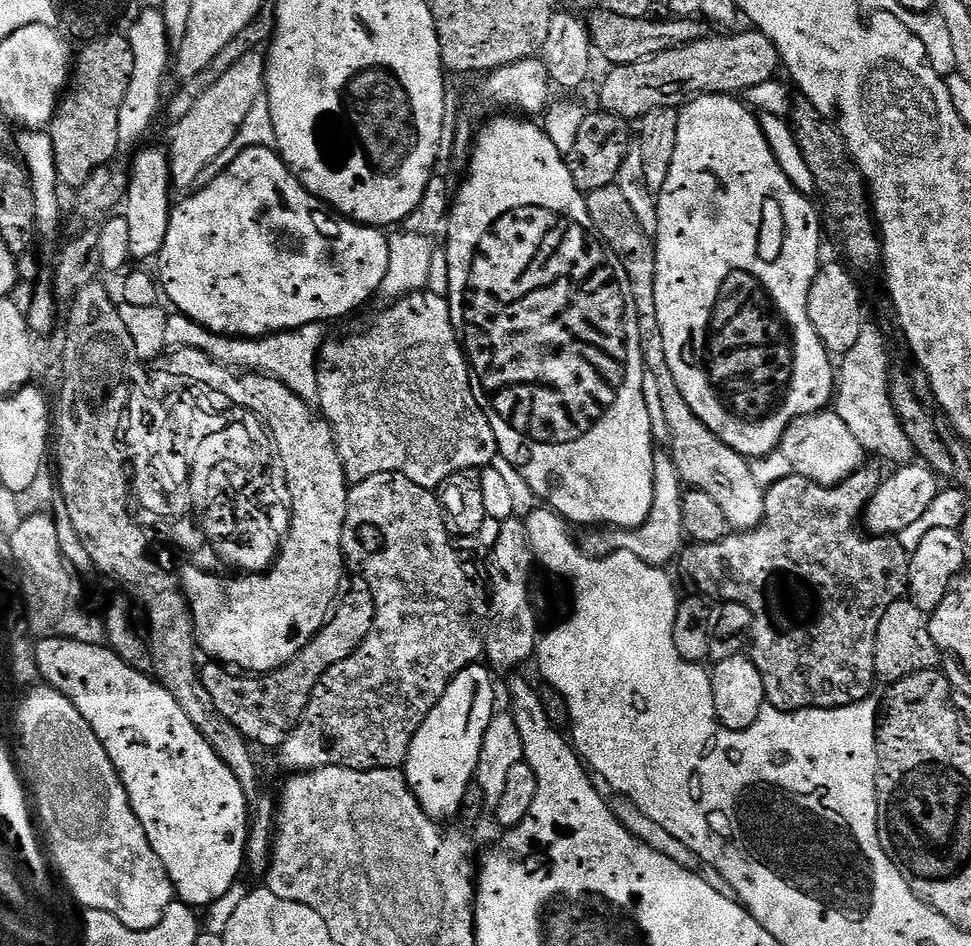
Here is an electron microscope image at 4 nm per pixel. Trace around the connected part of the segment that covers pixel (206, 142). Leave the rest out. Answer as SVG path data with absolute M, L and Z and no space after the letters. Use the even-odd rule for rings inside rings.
M255 50L245 55L230 66L230 70L215 82L206 94L197 99L193 107L172 128L172 148L170 147L170 174L173 189L195 189L198 174L234 142L238 130L242 130L242 122L250 115L254 102L265 95L264 65L266 56L263 51Z

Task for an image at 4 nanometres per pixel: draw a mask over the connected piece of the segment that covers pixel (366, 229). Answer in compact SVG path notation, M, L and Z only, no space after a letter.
M248 148L206 190L195 190L184 201L177 203L172 209L172 217L166 230L166 242L162 242L162 250L158 257L160 274L158 284L163 295L173 304L175 311L181 316L189 316L194 322L206 326L206 330L217 332L223 336L243 336L245 338L259 338L270 336L273 332L291 332L293 328L301 328L307 324L324 324L328 320L340 320L351 312L356 312L368 299L379 293L384 285L386 270L390 266L390 250L388 236L381 229L372 228L369 224L358 224L355 220L347 220L328 205L310 194L302 182L292 171L284 165L284 159L279 152L271 148Z

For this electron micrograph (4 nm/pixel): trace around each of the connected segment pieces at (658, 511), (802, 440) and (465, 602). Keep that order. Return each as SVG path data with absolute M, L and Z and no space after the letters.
M657 451L654 455L654 502L646 522L637 528L623 530L588 530L582 536L582 547L590 556L609 556L611 552L629 552L642 562L657 566L668 566L675 561L682 551L686 537L682 526L682 498L685 489L671 455L667 451Z
M834 410L799 416L785 429L778 450L786 456L786 462L790 464L795 475L805 476L829 486L849 480L866 464L863 446L858 442L858 438L854 438L854 434L850 434L846 422L842 422L842 418Z
M387 472L386 474L374 474L370 478L366 478L362 482L351 485L348 489L348 505L346 506L346 522L344 523L344 529L342 530L342 550L344 551L344 559L352 568L356 571L357 577L363 578L363 580L370 586L372 591L372 597L376 603L376 617L374 618L374 626L370 630L370 634L366 638L366 642L362 642L362 646L358 646L358 650L354 650L354 654L350 658L346 658L342 662L338 662L334 666L330 666L330 670L326 670L326 674L318 682L318 686L314 686L314 694L310 698L310 702L306 706L306 710L302 714L302 718L298 722L298 726L290 735L284 739L284 743L280 745L278 749L278 755L280 755L280 764L284 768L289 768L289 773L295 774L297 772L312 772L316 768L329 768L329 766L338 766L339 768L400 768L404 761L408 758L408 751L410 746L414 742L414 738L418 734L418 730L422 726L424 719L430 714L430 710L434 710L434 706L442 698L442 694L446 694L446 690L450 686L450 682L453 678L462 671L464 668L469 668L471 664L477 663L484 656L484 634L486 631L486 625L488 623L488 605L489 601L482 593L476 589L476 584L470 577L464 573L464 568L460 565L460 556L452 549L453 537L450 535L450 529L444 519L444 507L440 504L440 497L433 489L423 488L418 486L418 482L410 482L410 478L406 478L402 474L397 472Z

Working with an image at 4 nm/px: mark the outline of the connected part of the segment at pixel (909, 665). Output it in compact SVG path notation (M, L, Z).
M910 598L894 602L894 606L882 614L874 642L874 666L881 685L891 686L902 678L910 678L910 674L930 672L941 667L940 651L934 638L930 638L928 618L929 613L920 610Z

